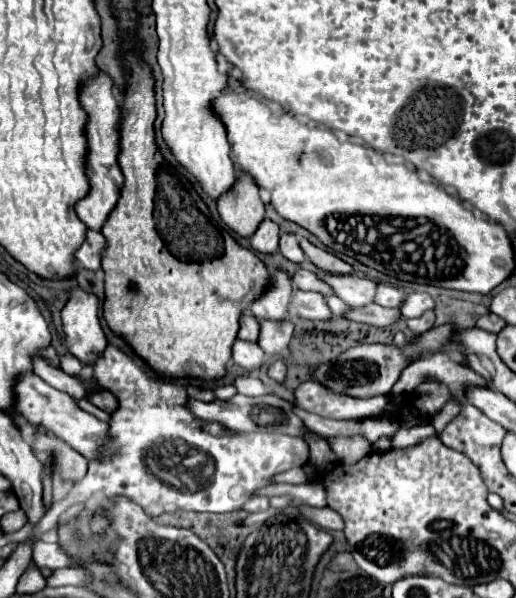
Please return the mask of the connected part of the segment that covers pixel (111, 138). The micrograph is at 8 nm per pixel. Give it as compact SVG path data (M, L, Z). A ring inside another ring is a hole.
M100 72L98 78L84 84L80 90L80 102L84 110L88 112L88 124L86 124L86 136L88 136L88 176L90 176L90 192L84 200L76 204L76 214L80 220L94 232L100 232L104 226L104 220L110 216L112 208L118 204L120 190L124 186L124 176L118 166L118 154L120 154L120 120L122 110L112 94L112 80Z

